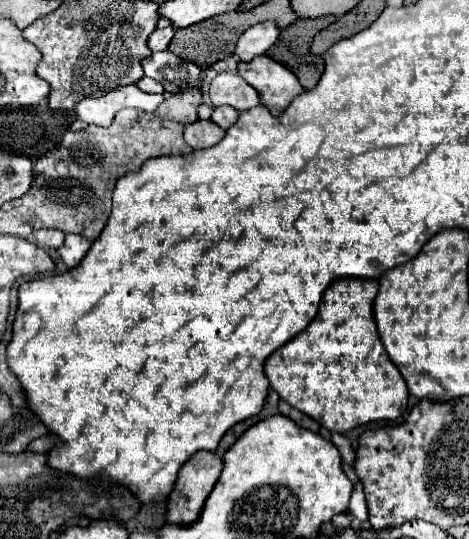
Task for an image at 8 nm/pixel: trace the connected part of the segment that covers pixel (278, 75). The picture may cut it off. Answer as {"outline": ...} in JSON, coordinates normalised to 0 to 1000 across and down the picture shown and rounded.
{"outline":[[[571,102],[546,106],[529,117],[512,113],[507,139],[550,169],[554,191],[588,217],[601,213],[623,184],[648,169],[631,139]]]}

